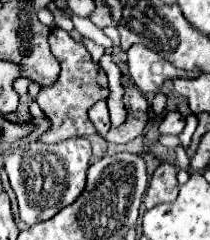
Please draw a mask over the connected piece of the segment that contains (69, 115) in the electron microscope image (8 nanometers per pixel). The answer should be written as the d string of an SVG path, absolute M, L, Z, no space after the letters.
M62 28L52 30L50 34L50 48L52 54L58 58L61 70L58 80L48 86L42 88L36 102L40 104L40 108L44 110L44 114L52 120L52 128L40 138L46 144L56 144L60 140L66 138L74 138L74 136L84 136L84 134L94 134L94 126L88 118L88 108L100 100L108 96L108 79L105 71L94 62L88 50L84 48L84 44L78 44L70 38L68 32L64 32Z

